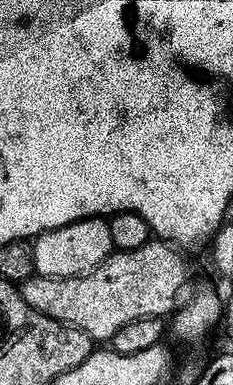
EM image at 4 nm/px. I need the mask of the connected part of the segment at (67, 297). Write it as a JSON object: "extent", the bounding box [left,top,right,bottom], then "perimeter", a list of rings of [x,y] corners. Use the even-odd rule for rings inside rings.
{"extent":[18,240,188,344],"perimeter":[[[153,240],[142,244],[142,248],[116,250],[93,270],[73,278],[35,273],[19,283],[18,289],[30,308],[86,332],[93,343],[104,344],[122,324],[143,318],[164,318],[181,305],[180,293],[188,282],[188,270],[179,252],[175,245]]]}

